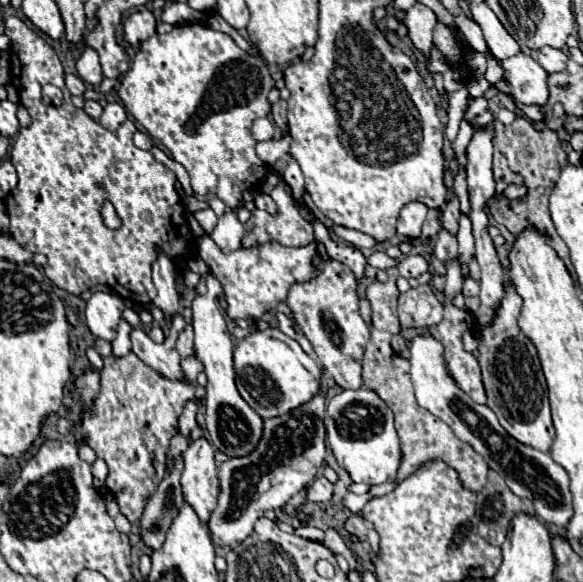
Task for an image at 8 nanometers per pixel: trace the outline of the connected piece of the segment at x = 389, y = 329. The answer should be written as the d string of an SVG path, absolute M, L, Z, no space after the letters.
M395 268L388 269L388 280L384 283L377 280L371 283L366 289L366 298L372 303L372 337L370 343L364 349L364 359L362 359L362 381L364 387L376 391L386 405L394 411L396 417L396 431L400 435L400 443L402 443L402 465L396 473L396 477L388 483L382 485L372 485L368 489L368 493L364 495L354 495L354 493L346 493L344 495L344 507L350 509L352 513L360 513L362 507L368 503L368 499L380 497L390 493L396 483L408 479L412 473L416 473L420 467L424 467L424 463L428 461L444 461L448 467L452 467L458 473L458 479L462 483L464 489L478 493L484 489L486 485L486 475L488 475L488 465L486 461L464 441L460 441L454 431L438 417L434 417L430 411L426 411L424 407L420 407L416 403L414 397L414 387L410 377L410 361L400 357L392 345L390 339L394 333L400 333L400 323L398 323L397 301L400 292L397 288L396 281L399 278L399 271Z

